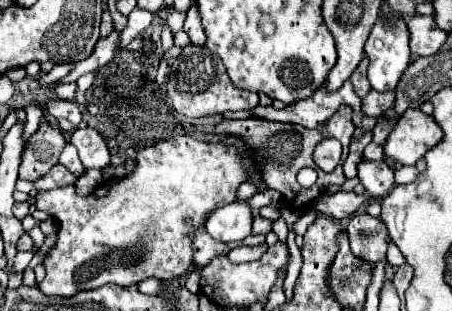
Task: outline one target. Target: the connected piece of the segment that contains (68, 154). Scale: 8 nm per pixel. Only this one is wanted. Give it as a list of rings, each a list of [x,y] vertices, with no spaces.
[[[66,144],[66,148],[62,150],[60,164],[68,166],[68,170],[72,170],[74,174],[84,174],[86,172],[84,166],[82,166],[82,162],[80,162],[80,158],[78,158],[78,154],[76,154],[76,148],[72,144]]]

